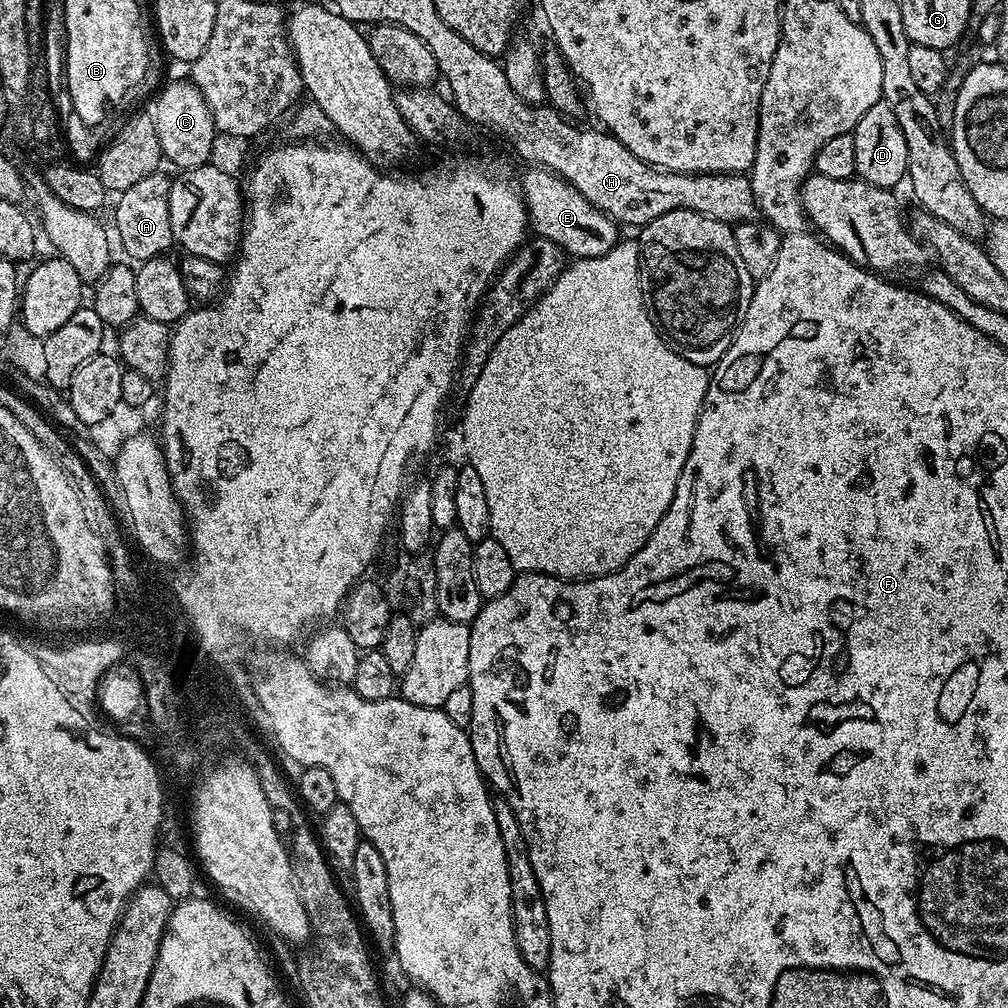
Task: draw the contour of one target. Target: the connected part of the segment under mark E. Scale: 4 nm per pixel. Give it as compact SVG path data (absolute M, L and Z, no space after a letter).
M535 166L526 171L520 178L520 189L527 206L529 225L537 237L556 243L575 259L601 257L619 243L620 230L616 222L590 206L590 202L560 176Z

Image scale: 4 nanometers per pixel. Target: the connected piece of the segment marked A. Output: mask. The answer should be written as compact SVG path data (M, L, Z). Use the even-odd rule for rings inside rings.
M158 170L119 193L114 210L114 224L120 242L131 261L152 260L156 256L167 253L166 250L170 246L173 247L175 240L173 230L170 228L171 185L171 177Z

